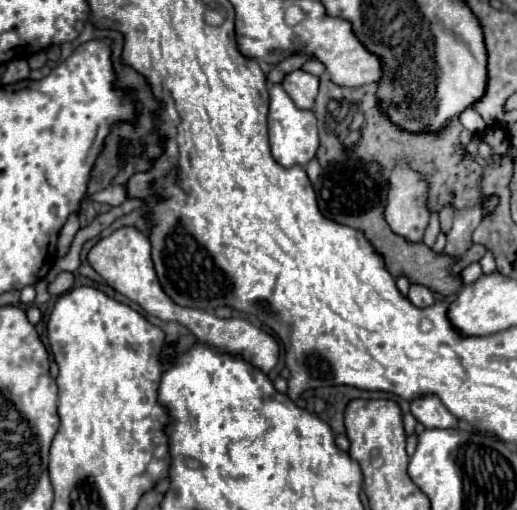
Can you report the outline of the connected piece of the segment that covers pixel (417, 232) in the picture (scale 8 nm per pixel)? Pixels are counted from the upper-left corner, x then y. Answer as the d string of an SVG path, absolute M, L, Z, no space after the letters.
M402 160L390 176L386 220L396 234L412 242L420 242L428 226L430 212L426 192L428 184L424 176Z

